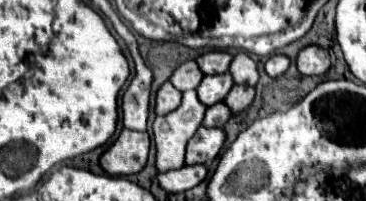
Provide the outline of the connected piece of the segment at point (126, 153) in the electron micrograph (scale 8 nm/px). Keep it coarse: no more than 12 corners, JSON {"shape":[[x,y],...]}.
{"shape":[[123,129],[99,157],[109,175],[139,173],[149,135]]}

